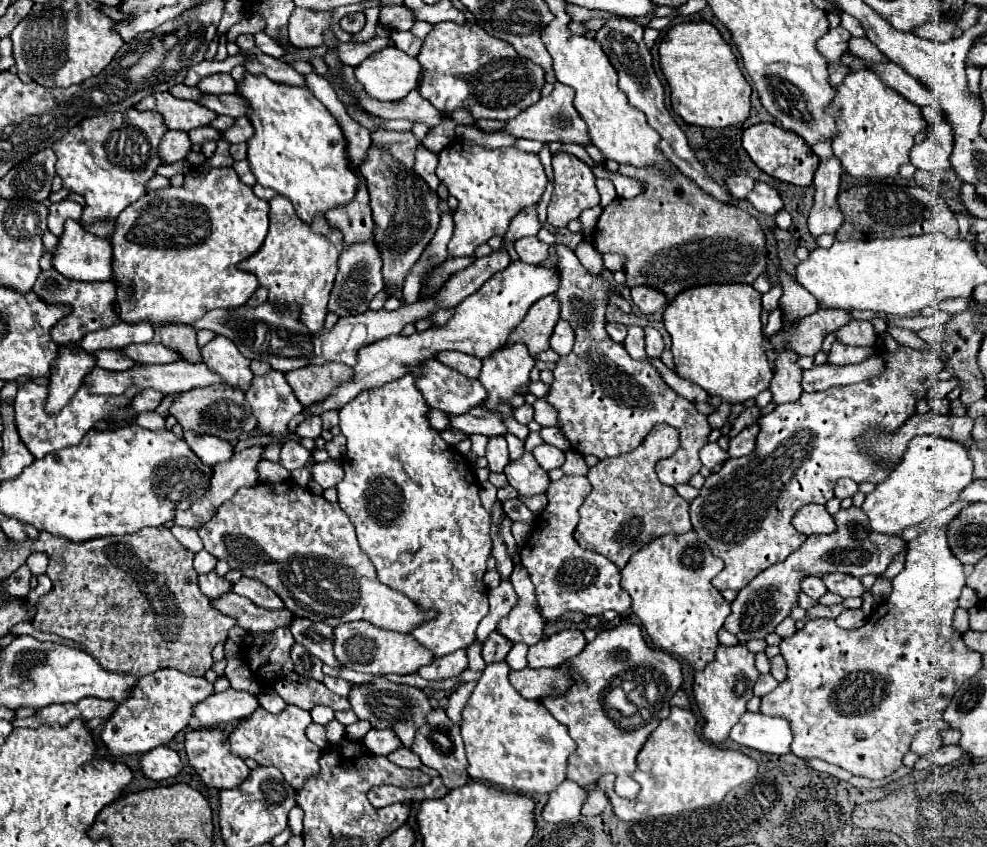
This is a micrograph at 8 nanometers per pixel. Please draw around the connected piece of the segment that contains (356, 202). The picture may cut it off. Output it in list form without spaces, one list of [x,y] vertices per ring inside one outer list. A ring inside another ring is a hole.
[[[359,178],[357,194],[355,198],[339,208],[331,208],[329,214],[325,214],[329,224],[339,228],[343,232],[345,246],[353,242],[365,242],[373,236],[373,218],[371,218],[371,208],[369,208],[369,194],[365,180]]]

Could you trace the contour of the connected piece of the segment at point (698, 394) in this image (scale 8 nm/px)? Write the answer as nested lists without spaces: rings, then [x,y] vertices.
[[[653,360],[653,364],[657,364],[661,376],[665,376],[667,384],[669,384],[677,394],[685,396],[685,398],[691,400],[691,402],[707,402],[707,392],[705,392],[701,386],[697,386],[697,384],[693,384],[693,382],[681,378],[681,376],[677,376],[677,374],[671,372],[671,370],[661,368],[661,360]]]

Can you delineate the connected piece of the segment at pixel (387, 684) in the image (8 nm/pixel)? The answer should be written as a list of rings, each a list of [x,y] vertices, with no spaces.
[[[375,676],[367,684],[353,684],[349,692],[349,702],[359,720],[369,720],[373,728],[391,728],[403,742],[405,748],[413,744],[413,736],[421,724],[425,724],[425,714],[429,714],[431,700],[429,696],[413,686],[391,682],[383,676]]]

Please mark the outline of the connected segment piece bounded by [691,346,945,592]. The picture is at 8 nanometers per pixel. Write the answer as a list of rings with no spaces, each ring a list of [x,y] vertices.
[[[899,346],[897,352],[877,350],[875,356],[885,360],[885,370],[879,376],[849,386],[829,388],[825,392],[803,392],[797,402],[777,406],[767,416],[759,418],[763,436],[757,436],[755,452],[745,458],[727,460],[719,472],[713,472],[705,480],[701,494],[691,502],[691,524],[699,540],[711,548],[713,556],[725,562],[725,568],[713,578],[713,586],[717,590],[729,588],[737,592],[749,580],[753,580],[753,576],[793,554],[807,538],[791,526],[793,512],[805,504],[825,504],[829,498],[833,498],[835,480],[847,476],[855,482],[877,484],[891,474],[893,468],[881,466],[877,460],[873,460],[873,456],[863,452],[857,446],[857,438],[869,428],[885,434],[893,434],[897,428],[901,428],[901,424],[915,414],[915,404],[939,382],[939,372],[945,368],[945,364],[935,352],[923,352],[909,346]]]

